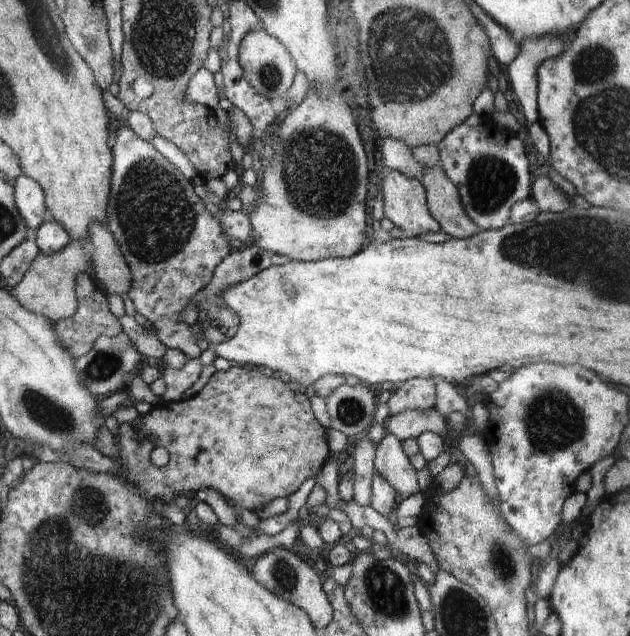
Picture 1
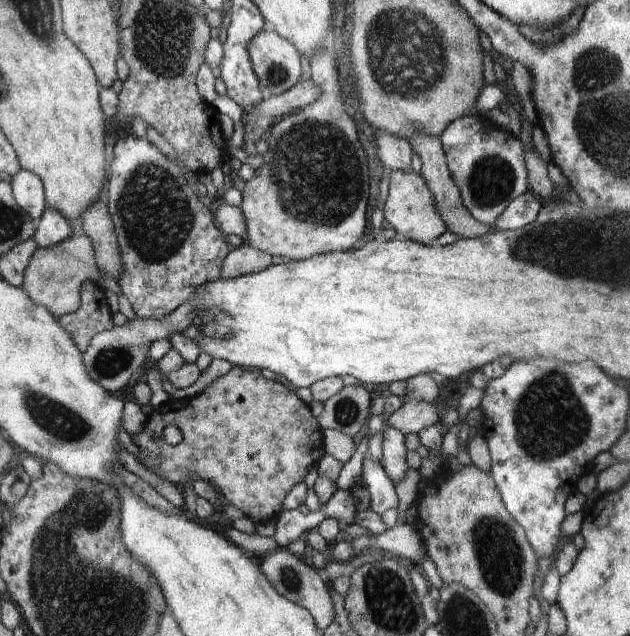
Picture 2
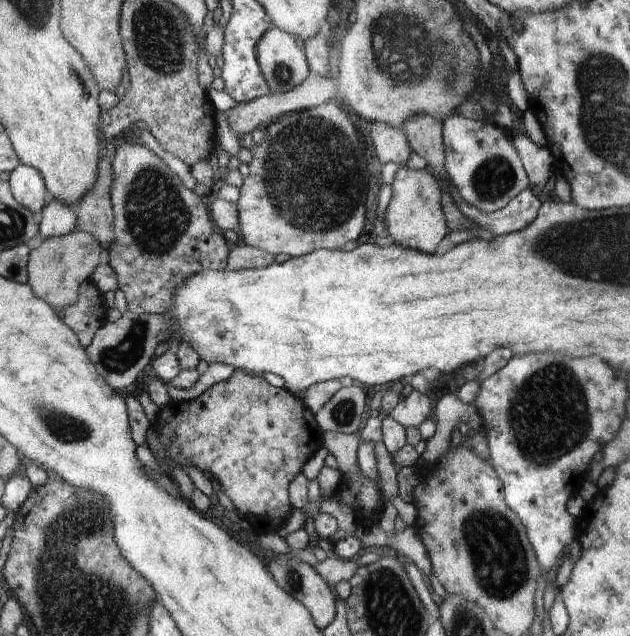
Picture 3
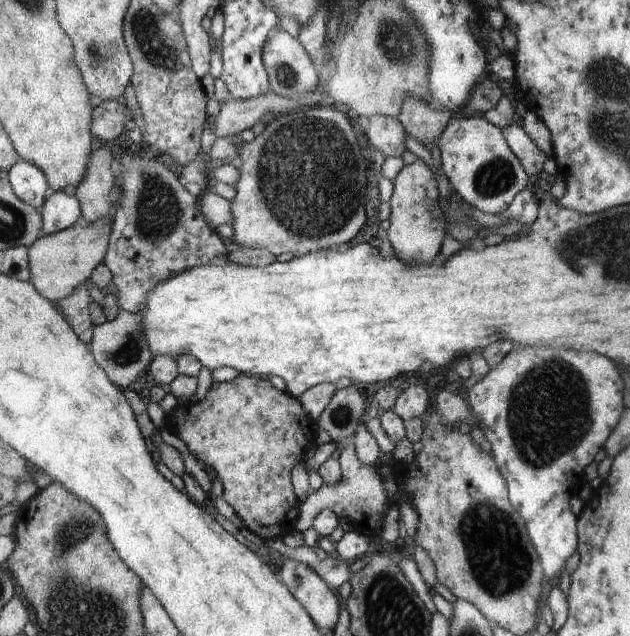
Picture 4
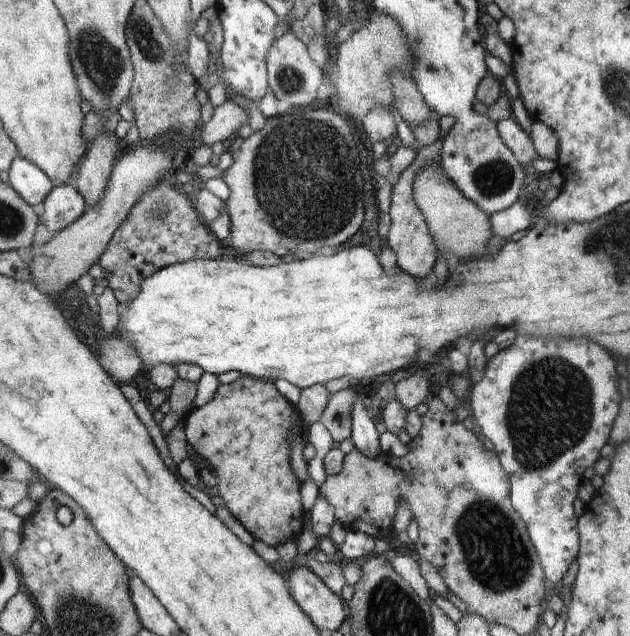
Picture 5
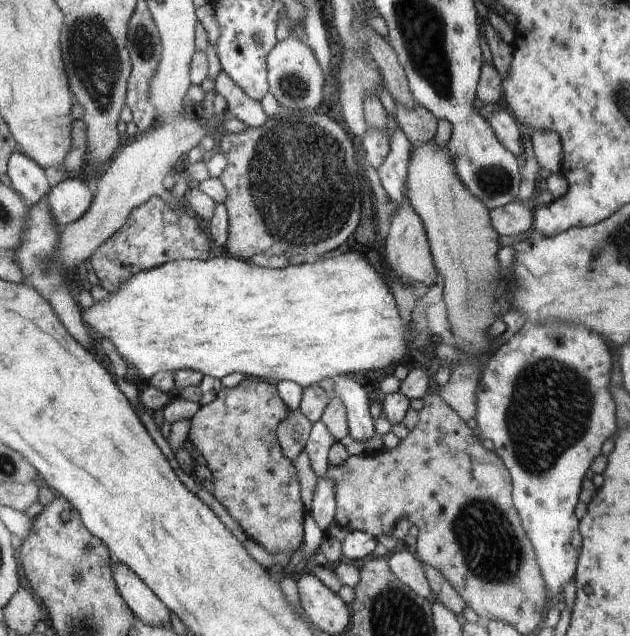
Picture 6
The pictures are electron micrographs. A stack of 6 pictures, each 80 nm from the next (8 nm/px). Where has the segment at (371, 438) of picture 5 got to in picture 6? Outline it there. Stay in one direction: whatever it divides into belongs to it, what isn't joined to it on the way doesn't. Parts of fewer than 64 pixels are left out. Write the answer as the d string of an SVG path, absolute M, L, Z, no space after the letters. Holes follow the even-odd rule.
M338 375L333 378L334 389L331 396L338 397L345 404L349 435L356 442L370 440L375 432L373 418L370 414L371 401L364 387L350 376Z

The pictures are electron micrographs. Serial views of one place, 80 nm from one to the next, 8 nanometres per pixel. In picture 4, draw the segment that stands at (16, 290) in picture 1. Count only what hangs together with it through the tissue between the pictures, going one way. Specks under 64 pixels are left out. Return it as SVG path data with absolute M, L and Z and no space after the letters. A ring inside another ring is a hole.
M114 218L96 220L94 224L79 221L77 225L66 228L37 239L27 248L29 261L30 283L36 291L49 302L57 304L66 296L72 294L72 290L91 278L92 271L103 263Z

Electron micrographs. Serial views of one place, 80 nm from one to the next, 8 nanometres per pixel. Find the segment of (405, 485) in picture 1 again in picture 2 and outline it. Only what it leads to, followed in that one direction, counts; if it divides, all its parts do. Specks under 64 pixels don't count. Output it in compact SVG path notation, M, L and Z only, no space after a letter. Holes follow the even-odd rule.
M389 425L384 427L382 458L378 462L394 484L402 482L406 472L408 472L409 467L406 464L406 452L405 436L394 427Z

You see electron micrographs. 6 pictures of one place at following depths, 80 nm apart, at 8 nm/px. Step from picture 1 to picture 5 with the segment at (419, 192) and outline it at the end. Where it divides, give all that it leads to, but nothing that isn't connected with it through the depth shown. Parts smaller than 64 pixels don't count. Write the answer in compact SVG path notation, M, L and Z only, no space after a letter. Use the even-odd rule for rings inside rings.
M451 116L439 118L438 140L432 146L422 147L417 152L414 162L404 170L404 174L400 174L400 178L398 178L392 188L392 205L390 212L388 212L389 218L391 219L391 226L386 240L388 246L396 254L399 268L404 270L406 274L410 274L410 276L414 276L414 278L420 280L431 279L433 277L434 266L439 256L438 250L434 246L434 240L430 236L430 230L428 230L426 220L424 220L422 212L416 206L416 202L412 196L412 184L414 184L418 172L422 172L426 165L430 164L432 160L442 154L442 140L446 138L446 134L450 132L455 122L455 118Z

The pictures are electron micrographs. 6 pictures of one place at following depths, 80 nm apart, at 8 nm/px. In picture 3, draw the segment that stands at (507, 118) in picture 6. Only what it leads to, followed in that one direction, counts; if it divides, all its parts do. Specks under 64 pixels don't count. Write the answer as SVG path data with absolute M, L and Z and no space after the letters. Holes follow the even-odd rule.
M524 132L512 134L511 141L520 155L521 163L532 186L546 184L554 164L554 157L548 147L534 144Z

